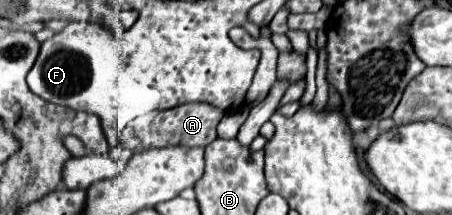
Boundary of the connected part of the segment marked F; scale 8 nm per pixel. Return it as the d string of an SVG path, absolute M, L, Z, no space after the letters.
M70 22L60 34L42 42L40 54L28 72L30 90L46 102L96 114L112 148L118 146L122 128L136 112L114 100L114 68L124 68L116 46L118 40L108 28L92 22Z

